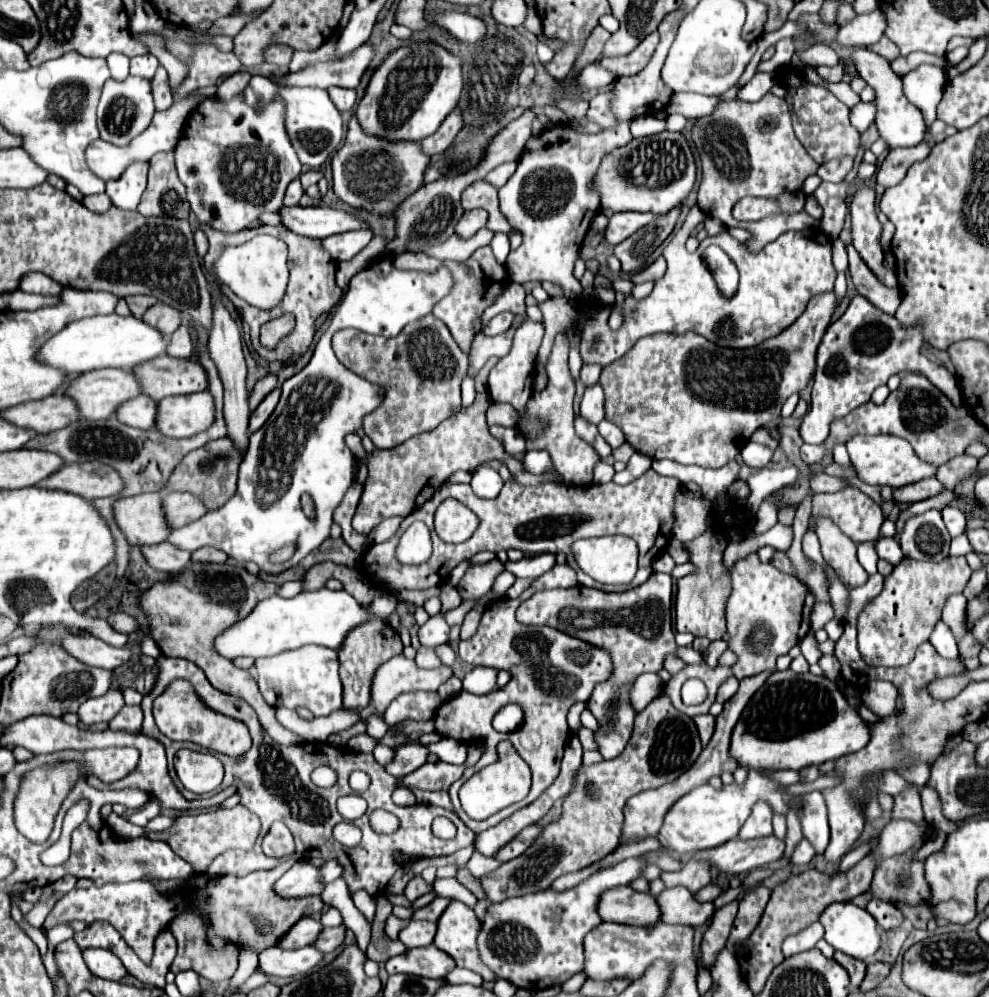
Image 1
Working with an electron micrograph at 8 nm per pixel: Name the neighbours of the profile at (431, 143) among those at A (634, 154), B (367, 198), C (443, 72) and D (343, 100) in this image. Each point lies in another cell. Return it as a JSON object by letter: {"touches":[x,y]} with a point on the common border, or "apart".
{"A":"apart","B":{"touches":[423,152]},"C":{"touches":[439,126]},"D":"apart"}

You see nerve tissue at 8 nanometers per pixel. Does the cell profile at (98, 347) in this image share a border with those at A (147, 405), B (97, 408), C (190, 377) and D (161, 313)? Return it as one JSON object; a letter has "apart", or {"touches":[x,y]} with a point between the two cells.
{"A":"apart","B":{"touches":[103,367]},"C":{"touches":[150,360]},"D":{"touches":[155,328]}}

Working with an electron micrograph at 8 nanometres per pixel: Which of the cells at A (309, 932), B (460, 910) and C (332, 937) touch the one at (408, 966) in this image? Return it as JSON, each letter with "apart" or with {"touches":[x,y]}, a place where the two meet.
{"A":"apart","B":{"touches":[445,953]},"C":"apart"}

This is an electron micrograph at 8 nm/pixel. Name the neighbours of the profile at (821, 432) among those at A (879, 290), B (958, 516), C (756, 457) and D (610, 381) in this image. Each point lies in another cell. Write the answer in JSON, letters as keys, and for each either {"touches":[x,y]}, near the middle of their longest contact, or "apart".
{"A":{"touches":[875,305]},"B":"apart","C":"apart","D":{"touches":[817,350]}}

